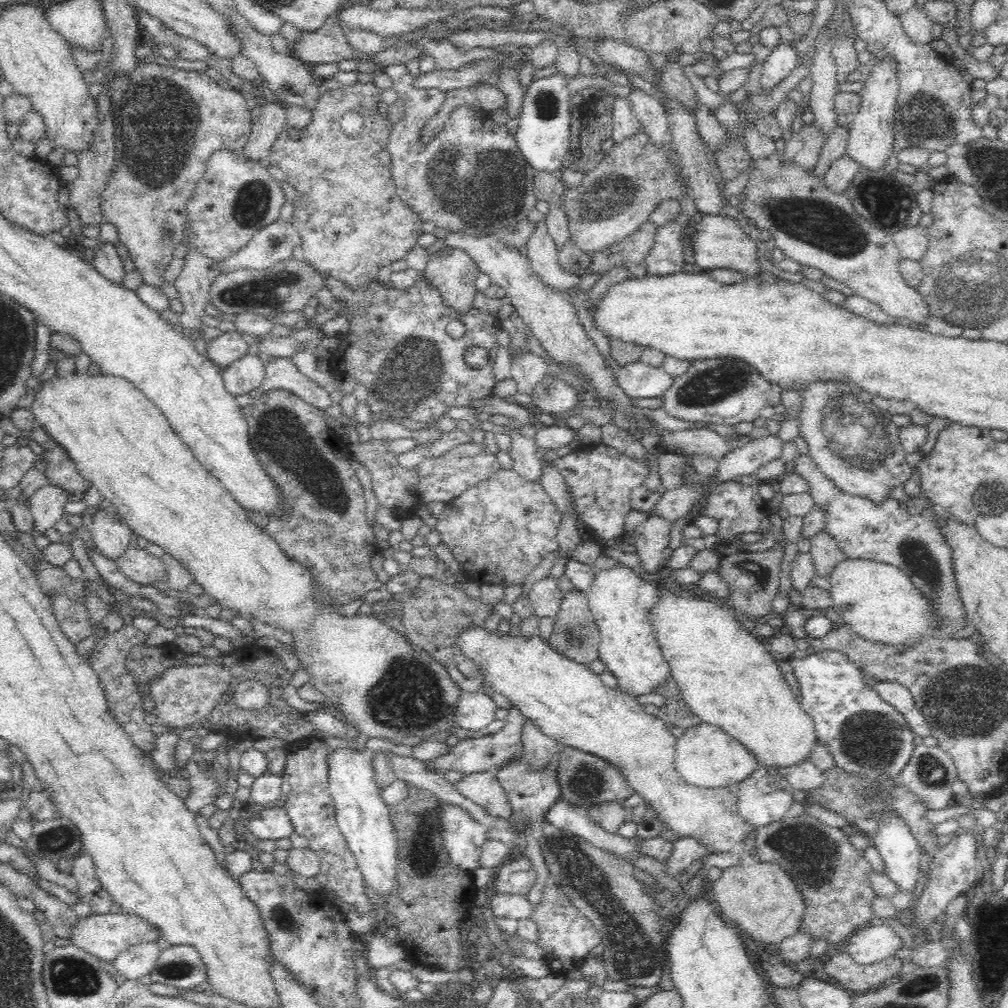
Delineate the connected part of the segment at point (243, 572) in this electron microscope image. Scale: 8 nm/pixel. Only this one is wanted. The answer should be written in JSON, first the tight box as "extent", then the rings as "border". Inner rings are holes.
{"extent":[26,370,459,743],"border":[[[74,370],[72,374],[64,374],[64,376],[58,376],[58,374],[52,376],[52,378],[42,378],[40,374],[34,374],[33,372],[26,378],[26,394],[32,394],[34,398],[30,400],[29,411],[34,417],[34,422],[37,426],[42,427],[44,432],[48,434],[48,437],[56,444],[60,445],[70,460],[76,465],[77,472],[84,476],[94,486],[96,490],[99,490],[101,498],[110,500],[116,508],[118,513],[123,517],[123,520],[130,526],[130,530],[135,531],[140,536],[156,542],[158,546],[161,546],[165,552],[169,552],[172,556],[179,559],[184,563],[194,575],[195,582],[200,584],[205,590],[205,593],[210,594],[216,599],[216,602],[222,606],[237,610],[239,616],[247,618],[248,620],[254,616],[258,620],[264,621],[265,624],[270,624],[274,628],[281,628],[285,631],[289,631],[294,636],[294,642],[290,645],[295,648],[296,653],[301,660],[301,664],[307,668],[308,674],[311,676],[311,683],[314,687],[325,694],[328,697],[327,703],[330,706],[335,706],[338,711],[346,717],[348,723],[353,724],[351,728],[353,733],[359,733],[364,735],[367,739],[371,737],[377,739],[385,739],[390,743],[396,743],[397,738],[401,737],[420,737],[422,741],[428,741],[434,739],[437,733],[442,731],[448,731],[451,727],[456,727],[454,721],[454,708],[457,697],[459,696],[459,686],[451,679],[451,676],[442,667],[442,664],[434,660],[432,656],[428,655],[424,651],[416,648],[404,635],[404,633],[396,626],[392,624],[386,624],[378,620],[372,615],[358,615],[355,614],[352,617],[339,617],[334,607],[320,607],[314,603],[312,594],[314,589],[310,587],[310,573],[306,571],[304,566],[299,565],[298,562],[286,557],[280,547],[276,546],[274,539],[270,540],[270,536],[262,530],[258,530],[256,525],[250,524],[244,509],[238,506],[239,503],[234,502],[235,498],[228,493],[217,480],[215,476],[208,474],[204,466],[200,466],[200,462],[194,458],[192,451],[188,450],[180,438],[176,438],[172,434],[172,429],[166,420],[166,417],[160,413],[160,410],[154,406],[152,401],[149,401],[145,397],[145,394],[140,392],[139,388],[136,388],[135,384],[132,384],[127,378],[123,376],[116,376],[115,374],[106,374],[101,370],[98,372],[78,372]]]}

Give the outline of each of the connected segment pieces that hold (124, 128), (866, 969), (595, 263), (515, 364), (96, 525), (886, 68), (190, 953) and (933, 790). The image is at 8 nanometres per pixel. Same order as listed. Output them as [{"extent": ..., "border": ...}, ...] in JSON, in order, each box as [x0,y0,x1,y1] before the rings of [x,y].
[{"extent":[96,59,255,291],"border":[[[139,59],[134,60],[134,66],[128,72],[121,72],[121,70],[111,70],[111,68],[104,69],[96,77],[100,85],[102,85],[102,94],[108,97],[108,105],[110,105],[110,121],[112,121],[112,137],[114,137],[115,156],[111,172],[104,182],[104,187],[99,196],[99,208],[102,217],[107,224],[114,226],[117,233],[116,245],[122,245],[128,249],[128,253],[132,262],[134,262],[134,272],[138,274],[139,279],[143,285],[150,285],[158,291],[162,291],[164,284],[164,274],[173,260],[173,253],[182,245],[183,238],[186,237],[184,233],[184,224],[187,223],[186,206],[188,200],[196,188],[197,182],[203,177],[207,169],[210,157],[218,150],[239,151],[250,134],[250,128],[253,123],[253,115],[255,111],[250,111],[246,105],[246,94],[240,90],[234,89],[230,86],[220,86],[218,81],[211,79],[208,74],[201,71],[185,70],[172,68],[170,65],[162,66],[155,62],[141,62]]]},{"extent":[824,950,902,992],"border":[[[844,950],[830,951],[830,958],[824,962],[826,976],[838,980],[844,989],[855,992],[870,991],[895,978],[901,969],[902,960],[889,957],[873,964],[854,962]]]},{"extent":[572,222,659,279],"border":[[[646,222],[639,230],[630,234],[626,239],[620,240],[617,244],[608,246],[594,253],[586,253],[587,258],[589,258],[589,264],[586,267],[576,265],[579,266],[579,268],[572,274],[577,277],[602,276],[614,268],[624,268],[629,273],[629,279],[648,276],[646,258],[650,256],[652,248],[654,248],[654,244],[656,244],[658,230],[659,227],[656,224]]]},{"extent":[511,352,550,394],"border":[[[524,352],[511,362],[511,377],[516,381],[517,390],[522,394],[532,394],[536,385],[547,374],[550,366],[542,357]]]},{"extent":[88,509,131,563],"border":[[[102,509],[93,512],[94,520],[88,530],[93,538],[95,550],[116,563],[128,550],[131,531],[126,524],[115,519],[114,515],[109,515]]]},{"extent":[846,61,898,171],"border":[[[890,61],[875,63],[870,76],[863,82],[859,111],[850,118],[850,134],[846,154],[864,170],[877,171],[886,166],[886,160],[895,155],[895,110],[898,79]]]},{"extent":[149,944,208,989],"border":[[[163,944],[154,971],[149,976],[151,982],[160,982],[176,988],[192,989],[208,980],[208,969],[206,969],[198,949],[191,944]]]},{"extent":[897,742,957,811],"border":[[[922,742],[922,744],[915,746],[909,762],[902,766],[897,778],[908,787],[908,790],[919,794],[926,801],[928,809],[942,811],[946,806],[949,806],[950,799],[954,794],[952,784],[957,779],[957,768],[952,756],[946,750],[938,746],[926,746]]]}]

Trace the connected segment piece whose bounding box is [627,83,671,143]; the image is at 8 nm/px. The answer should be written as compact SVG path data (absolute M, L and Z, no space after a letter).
M630 83L630 93L627 101L634 111L636 118L644 125L644 128L651 134L653 142L666 142L671 140L668 132L664 107L660 100Z

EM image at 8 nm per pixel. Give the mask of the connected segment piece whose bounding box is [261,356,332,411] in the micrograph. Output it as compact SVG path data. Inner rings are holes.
M272 356L266 358L264 363L265 377L261 386L265 391L289 390L321 411L331 405L330 391L302 374L290 358Z

